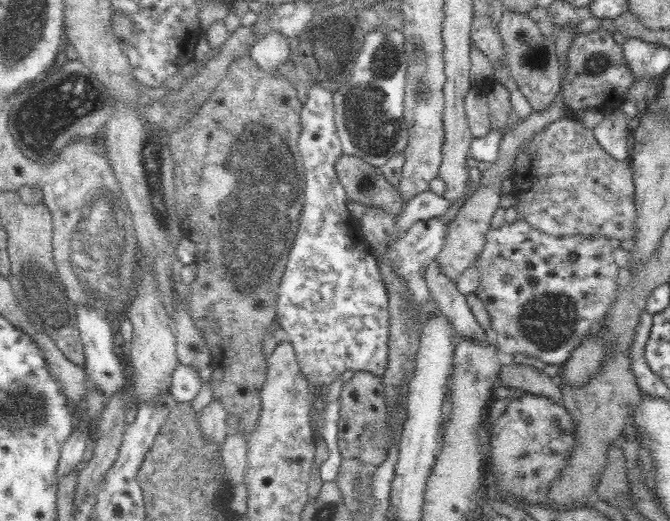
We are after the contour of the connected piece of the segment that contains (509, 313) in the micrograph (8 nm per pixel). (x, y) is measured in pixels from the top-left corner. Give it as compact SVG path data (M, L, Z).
M516 219L511 224L502 223L501 227L492 227L487 233L485 243L480 254L477 254L473 264L479 268L481 283L475 294L484 302L485 311L490 315L491 327L496 331L498 344L497 349L504 354L522 355L526 358L534 357L549 365L565 363L570 354L584 342L586 336L592 332L594 326L599 327L605 322L608 311L617 300L621 285L618 283L618 271L620 266L614 261L612 256L612 245L606 237L584 237L582 235L566 235L558 237L548 235L536 227L531 227L530 223Z

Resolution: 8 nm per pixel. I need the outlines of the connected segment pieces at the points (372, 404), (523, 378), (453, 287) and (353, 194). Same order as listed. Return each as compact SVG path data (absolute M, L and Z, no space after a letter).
M356 371L342 387L339 405L337 444L341 458L358 459L368 466L377 468L387 457L384 435L388 412L382 377L368 371Z
M510 362L501 366L499 378L501 384L509 388L519 388L535 395L544 395L556 402L561 400L561 388L556 379L530 364Z
M436 259L427 264L425 276L430 295L434 297L440 313L451 321L458 338L489 344L486 331L480 327L467 304L467 296L461 294L457 284L444 275Z
M346 155L336 160L336 176L347 194L347 201L356 201L384 212L399 214L405 203L399 189L388 182L381 167L372 166L362 157Z

